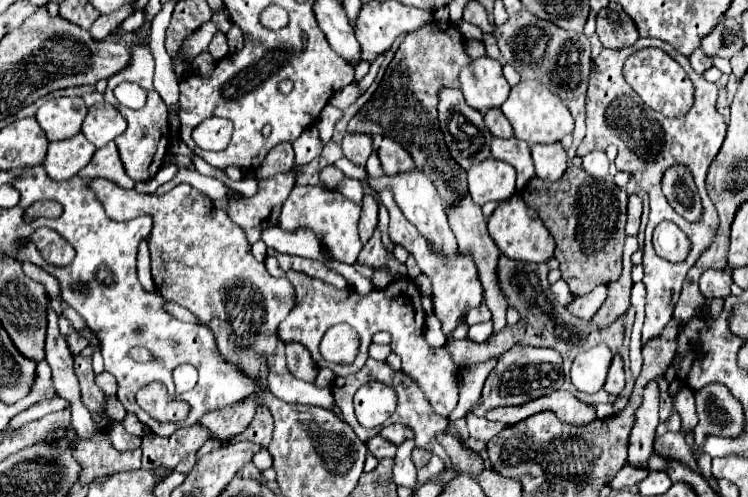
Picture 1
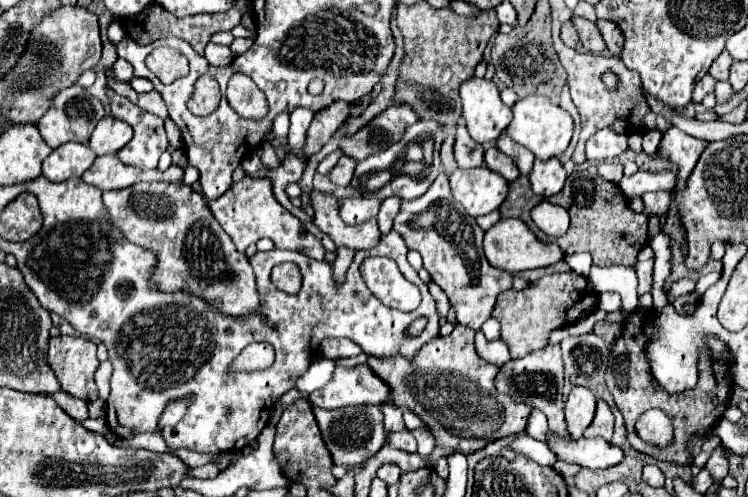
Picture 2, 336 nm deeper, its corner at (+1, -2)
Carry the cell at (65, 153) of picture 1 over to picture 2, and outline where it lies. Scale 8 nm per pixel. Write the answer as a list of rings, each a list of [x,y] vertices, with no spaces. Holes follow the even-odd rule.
[[[63,143],[43,161],[43,177],[49,181],[63,181],[81,177],[87,167],[95,161],[95,153],[83,143]]]

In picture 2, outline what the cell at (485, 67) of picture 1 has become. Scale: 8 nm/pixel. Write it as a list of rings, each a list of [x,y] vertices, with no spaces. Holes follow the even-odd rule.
[[[471,77],[461,85],[459,95],[463,103],[465,125],[475,141],[495,141],[511,123],[511,107],[501,101],[499,89],[493,81],[487,81],[485,77]]]

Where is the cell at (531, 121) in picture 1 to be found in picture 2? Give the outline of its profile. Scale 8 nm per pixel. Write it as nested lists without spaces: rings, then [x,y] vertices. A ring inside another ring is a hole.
[[[529,95],[519,99],[513,105],[513,121],[507,127],[507,135],[517,141],[519,145],[527,147],[537,159],[549,159],[549,157],[559,157],[573,135],[573,119],[571,115],[561,109],[555,101],[551,101],[545,95]]]

